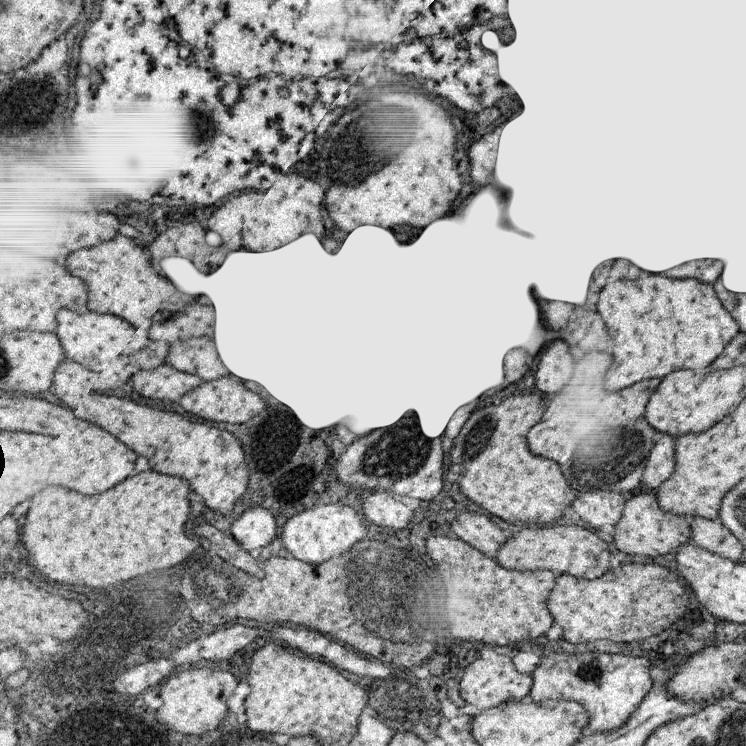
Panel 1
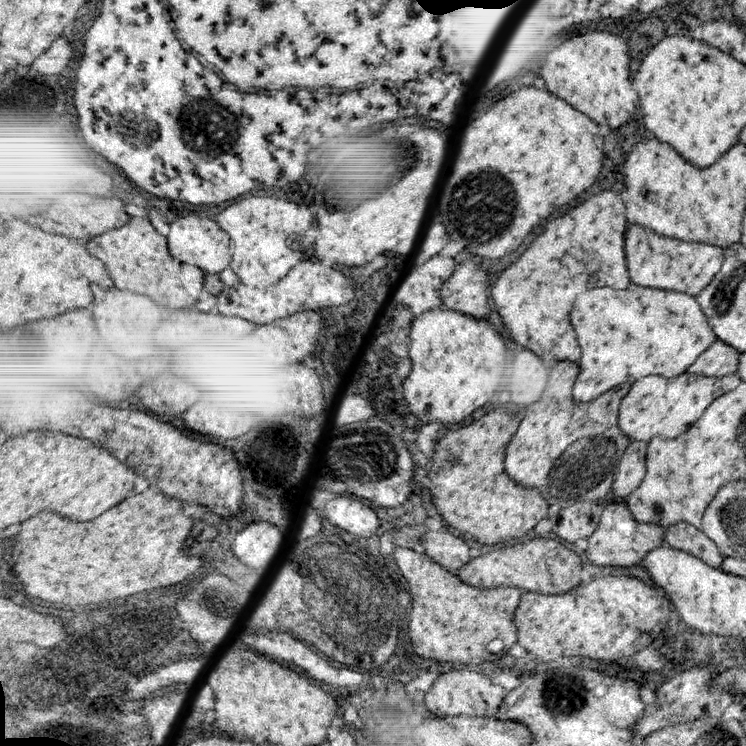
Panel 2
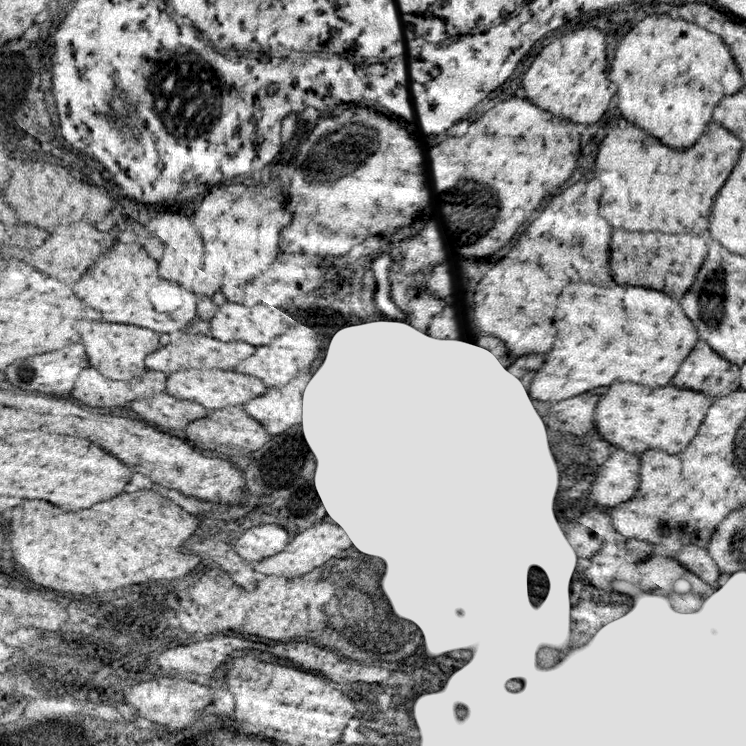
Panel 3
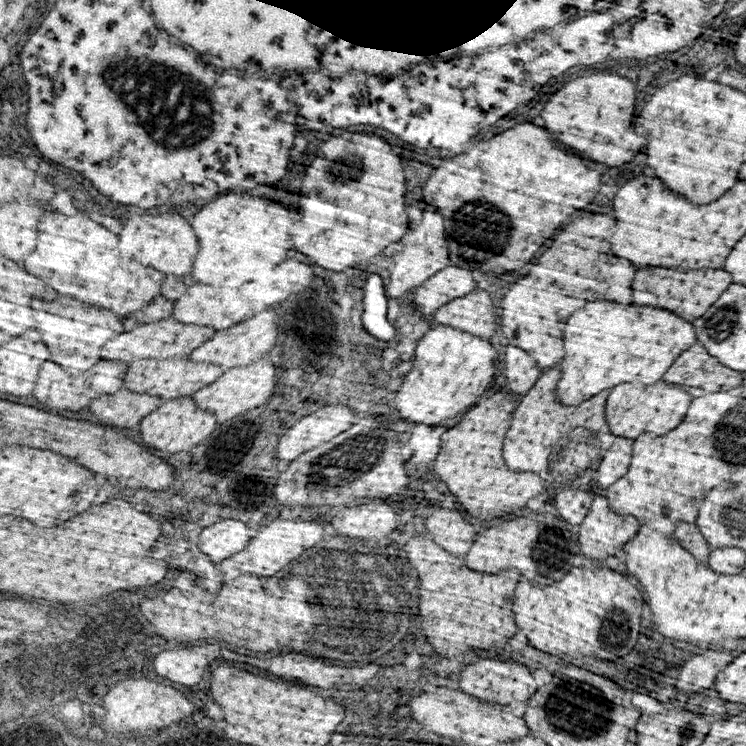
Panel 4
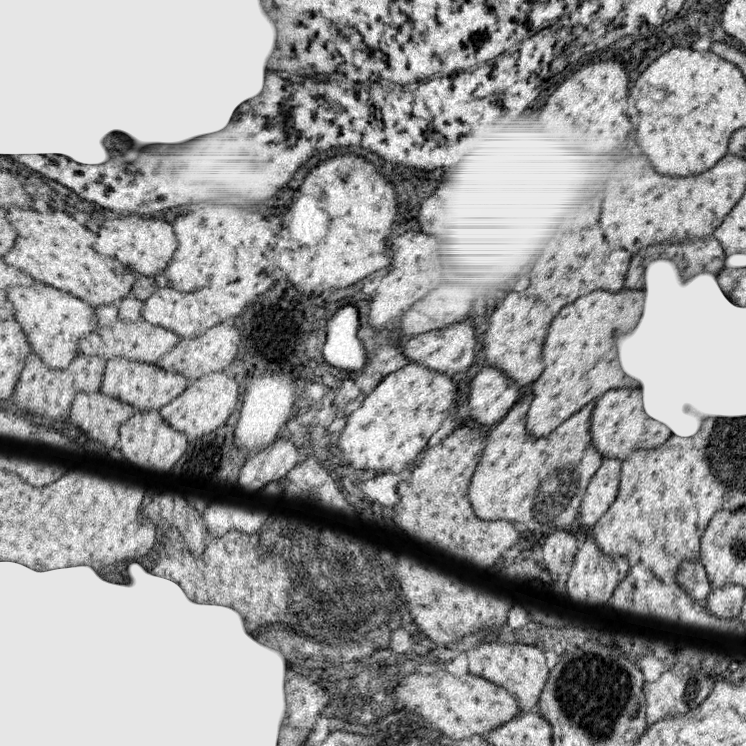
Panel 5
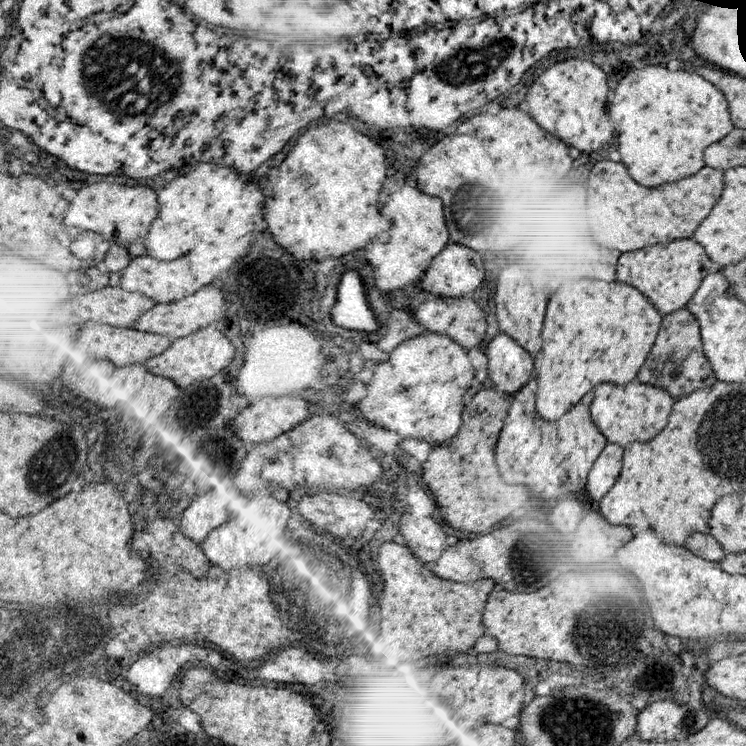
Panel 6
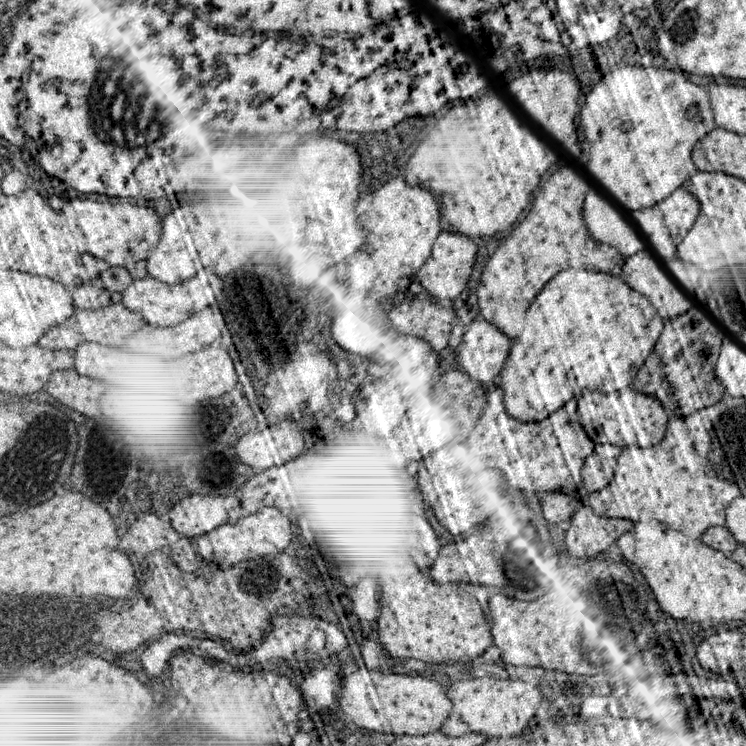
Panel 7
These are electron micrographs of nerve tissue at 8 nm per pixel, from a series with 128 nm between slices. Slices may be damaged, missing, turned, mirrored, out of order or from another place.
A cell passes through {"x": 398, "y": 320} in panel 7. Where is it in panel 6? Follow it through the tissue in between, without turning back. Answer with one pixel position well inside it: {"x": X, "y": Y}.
{"x": 464, "y": 320}

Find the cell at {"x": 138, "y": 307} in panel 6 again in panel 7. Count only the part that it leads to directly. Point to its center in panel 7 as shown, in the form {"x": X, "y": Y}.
{"x": 116, "y": 326}

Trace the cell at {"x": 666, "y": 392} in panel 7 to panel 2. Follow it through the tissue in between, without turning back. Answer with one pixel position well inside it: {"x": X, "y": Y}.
{"x": 720, "y": 361}

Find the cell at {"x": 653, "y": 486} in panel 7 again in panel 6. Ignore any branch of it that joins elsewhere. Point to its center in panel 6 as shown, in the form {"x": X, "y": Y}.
{"x": 720, "y": 439}

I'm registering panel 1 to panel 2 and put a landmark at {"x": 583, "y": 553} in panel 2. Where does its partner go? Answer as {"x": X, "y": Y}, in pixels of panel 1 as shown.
{"x": 602, "y": 540}

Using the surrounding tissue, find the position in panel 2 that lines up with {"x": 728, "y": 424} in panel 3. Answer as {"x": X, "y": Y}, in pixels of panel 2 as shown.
{"x": 722, "y": 413}

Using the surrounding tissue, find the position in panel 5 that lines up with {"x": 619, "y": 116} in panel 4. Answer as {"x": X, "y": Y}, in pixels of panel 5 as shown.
{"x": 618, "y": 97}

